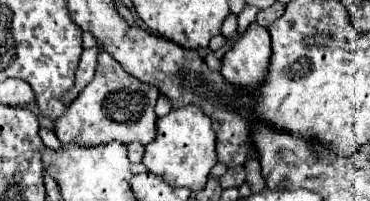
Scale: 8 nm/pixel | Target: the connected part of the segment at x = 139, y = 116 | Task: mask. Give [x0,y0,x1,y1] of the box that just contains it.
[54,51,158,145]

